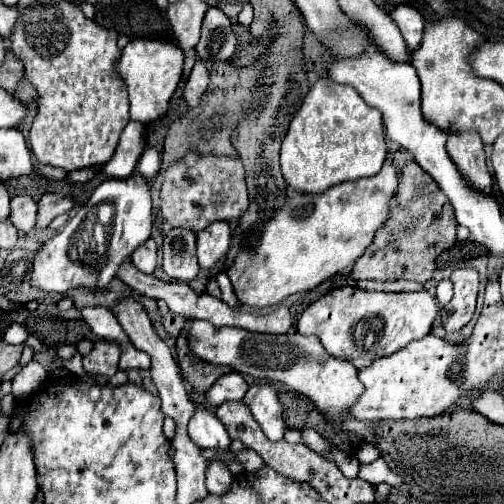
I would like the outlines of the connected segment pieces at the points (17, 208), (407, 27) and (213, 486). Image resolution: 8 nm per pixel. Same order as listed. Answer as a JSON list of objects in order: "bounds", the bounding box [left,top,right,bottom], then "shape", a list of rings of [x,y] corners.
[{"bounds":[10,195,36,233],"shape":[[[28,195],[12,197],[10,201],[10,221],[20,233],[28,233],[36,223],[36,201]]]},{"bounds":[392,5,424,57],"shape":[[[398,5],[392,9],[392,19],[396,21],[396,25],[402,31],[404,43],[408,45],[408,55],[412,57],[412,53],[418,49],[420,41],[422,41],[422,33],[424,33],[424,19],[422,15],[408,5]]]},{"bounds":[206,461,232,495],"shape":[[[212,461],[206,473],[206,487],[212,495],[222,495],[230,489],[232,485],[232,475],[228,467],[222,461]]]}]

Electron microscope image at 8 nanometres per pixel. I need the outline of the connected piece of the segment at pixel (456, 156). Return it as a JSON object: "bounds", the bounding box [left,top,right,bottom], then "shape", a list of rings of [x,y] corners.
{"bounds":[446,133,492,195],"shape":[[[450,133],[446,149],[456,169],[460,169],[472,189],[492,195],[492,175],[486,167],[484,143],[478,133]]]}

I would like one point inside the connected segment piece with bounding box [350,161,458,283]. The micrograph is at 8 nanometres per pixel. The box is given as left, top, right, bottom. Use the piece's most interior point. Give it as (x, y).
(421, 225)

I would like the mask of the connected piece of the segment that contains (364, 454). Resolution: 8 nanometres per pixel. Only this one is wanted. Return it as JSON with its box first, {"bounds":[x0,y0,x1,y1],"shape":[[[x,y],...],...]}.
{"bounds":[357,443,380,463],"shape":[[[364,443],[357,453],[357,458],[360,463],[371,463],[380,456],[378,449],[373,444]]]}

